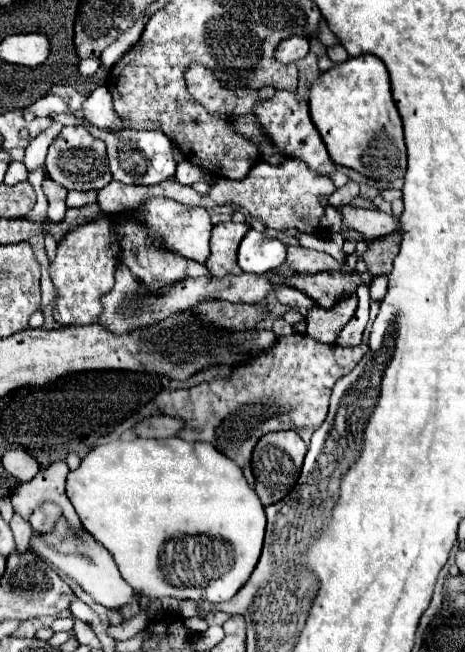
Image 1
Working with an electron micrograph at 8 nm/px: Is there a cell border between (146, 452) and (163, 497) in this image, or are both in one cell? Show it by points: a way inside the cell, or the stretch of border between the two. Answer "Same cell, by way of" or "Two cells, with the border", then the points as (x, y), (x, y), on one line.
Same cell, by way of (151, 475)

